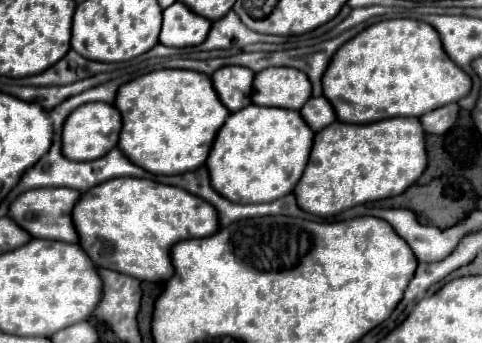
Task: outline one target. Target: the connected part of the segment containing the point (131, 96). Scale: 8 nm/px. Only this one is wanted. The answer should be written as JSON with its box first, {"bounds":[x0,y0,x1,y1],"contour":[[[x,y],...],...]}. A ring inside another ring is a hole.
{"bounds":[114,69,230,175],"contour":[[[158,69],[130,83],[124,83],[118,89],[114,105],[120,109],[124,117],[124,129],[120,133],[118,147],[126,153],[126,157],[134,165],[140,165],[142,169],[154,175],[180,175],[204,165],[220,127],[226,123],[230,115],[230,111],[218,99],[210,77],[204,73],[186,71],[186,69]]]}

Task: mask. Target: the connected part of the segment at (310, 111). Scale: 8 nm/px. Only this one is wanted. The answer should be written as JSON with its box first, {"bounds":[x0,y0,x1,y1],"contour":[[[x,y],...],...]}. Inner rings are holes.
{"bounds":[300,97,336,131],"contour":[[[312,97],[304,109],[300,109],[300,113],[314,131],[320,131],[336,121],[336,111],[326,97]]]}

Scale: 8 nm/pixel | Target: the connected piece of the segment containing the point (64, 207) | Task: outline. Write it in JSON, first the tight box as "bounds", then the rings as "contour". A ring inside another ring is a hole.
{"bounds":[10,189,80,243],"contour":[[[30,189],[28,193],[22,193],[10,207],[10,217],[22,225],[22,229],[34,233],[38,239],[56,239],[56,241],[68,241],[78,243],[78,231],[72,221],[72,209],[80,199],[80,191],[76,189]]]}

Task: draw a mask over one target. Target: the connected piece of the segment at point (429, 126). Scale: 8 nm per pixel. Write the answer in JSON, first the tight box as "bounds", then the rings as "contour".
{"bounds":[420,103,460,135],"contour":[[[456,103],[444,105],[440,109],[434,109],[432,113],[426,113],[420,119],[420,123],[422,123],[422,127],[424,127],[426,133],[442,135],[442,133],[446,133],[458,121],[458,113],[460,113],[460,107]]]}

